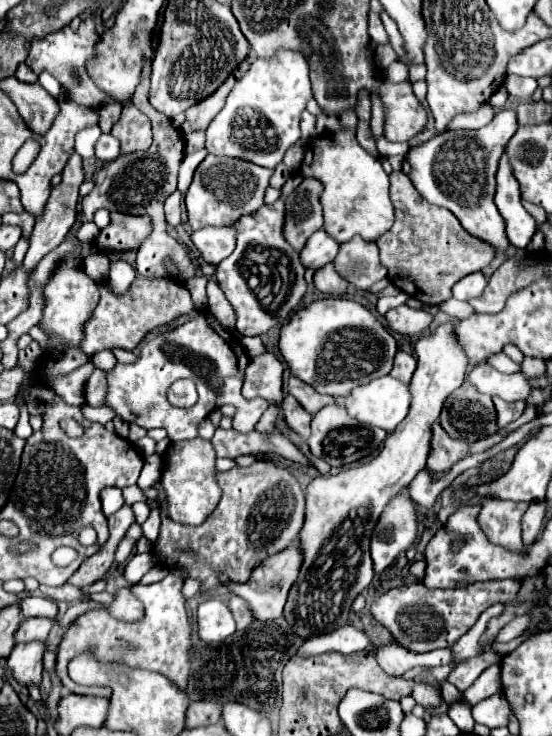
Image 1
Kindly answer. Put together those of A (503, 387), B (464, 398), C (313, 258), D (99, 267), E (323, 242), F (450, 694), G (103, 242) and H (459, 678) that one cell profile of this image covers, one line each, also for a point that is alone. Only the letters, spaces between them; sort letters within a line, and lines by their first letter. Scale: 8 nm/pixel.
A
B
C E
D
F
G
H

